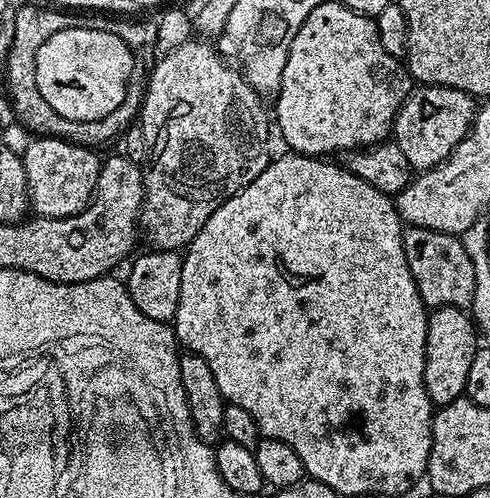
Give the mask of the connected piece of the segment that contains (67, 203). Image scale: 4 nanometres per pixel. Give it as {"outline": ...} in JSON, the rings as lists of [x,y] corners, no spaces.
{"outline":[[[35,137],[22,148],[21,154],[27,178],[29,207],[36,216],[64,219],[87,207],[95,192],[101,162],[100,156],[95,156],[98,154],[92,148],[79,147],[75,143],[68,143],[66,139]]]}

